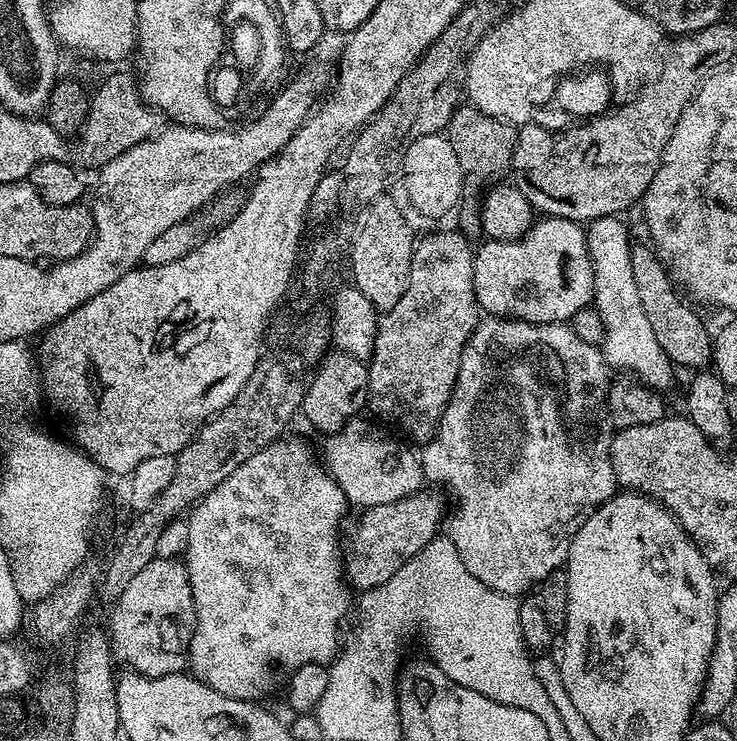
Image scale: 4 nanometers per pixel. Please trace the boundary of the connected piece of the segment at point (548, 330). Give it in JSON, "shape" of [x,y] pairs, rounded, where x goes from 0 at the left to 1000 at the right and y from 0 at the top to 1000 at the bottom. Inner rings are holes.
{"shape":[[[657,429],[647,436],[646,444],[642,445],[640,453],[632,462],[630,468],[630,476],[624,484],[624,498],[619,506],[619,514],[613,522],[613,530],[608,538],[608,547],[602,549],[601,559],[597,560],[594,568],[594,576],[590,579],[592,590],[577,602],[575,610],[573,609],[573,622],[575,632],[575,641],[582,649],[593,648],[597,653],[613,653],[613,659],[619,663],[619,692],[613,696],[613,718],[611,718],[611,726],[616,731],[616,737],[621,742],[621,748],[627,753],[627,758],[632,764],[632,769],[638,769],[638,775],[643,775],[643,780],[649,780],[661,794],[669,794],[673,799],[682,799],[685,804],[699,804],[701,807],[710,806],[711,798],[715,794],[726,795],[729,791],[738,787],[738,781],[745,777],[749,772],[758,772],[767,765],[771,749],[776,741],[776,733],[779,726],[784,721],[784,715],[795,704],[795,699],[801,699],[801,694],[807,691],[814,682],[820,680],[828,671],[837,668],[839,655],[836,650],[836,641],[833,640],[833,629],[830,628],[830,591],[832,584],[826,583],[813,583],[809,579],[809,560],[817,556],[821,549],[825,537],[825,525],[828,522],[828,511],[825,513],[825,506],[828,506],[828,498],[825,490],[820,486],[820,476],[813,468],[809,470],[803,464],[796,464],[792,460],[794,455],[788,449],[780,448],[769,436],[756,435],[753,437],[720,437],[712,432],[696,432],[693,429]],[[662,578],[668,583],[674,583],[678,590],[674,594],[668,594],[664,599],[657,599],[657,587],[661,586]]]}

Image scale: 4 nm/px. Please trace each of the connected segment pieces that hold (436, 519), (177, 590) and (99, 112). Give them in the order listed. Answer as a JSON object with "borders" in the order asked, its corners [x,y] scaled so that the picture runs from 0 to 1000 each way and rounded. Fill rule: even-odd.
{"borders":[[[[571,661],[528,680],[495,684],[488,692],[478,725],[469,729],[469,783],[484,796],[498,796],[524,787],[556,753],[593,727],[602,675],[592,664]]],[[[209,753],[166,796],[149,827],[151,883],[191,912],[231,912],[252,896],[252,854],[263,837],[255,768],[243,754]]],[[[157,97],[141,108],[141,115],[123,128],[119,161],[107,179],[109,211],[119,221],[140,224],[149,220],[160,208],[204,189],[212,182],[213,152],[198,139],[186,109],[168,97]]]]}

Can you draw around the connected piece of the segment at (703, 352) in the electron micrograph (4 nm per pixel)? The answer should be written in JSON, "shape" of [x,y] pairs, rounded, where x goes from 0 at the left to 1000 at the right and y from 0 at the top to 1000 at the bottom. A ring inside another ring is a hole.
{"shape":[[[859,328],[858,358],[860,381],[866,385],[866,404],[871,406],[871,418],[877,418],[877,429],[887,444],[887,456],[893,456],[893,467],[898,467],[906,484],[919,493],[929,491],[931,495],[939,497],[938,499],[959,498],[969,486],[967,449],[961,449],[959,440],[939,418],[940,412],[920,393],[913,374],[901,360],[894,344],[875,329]]]}

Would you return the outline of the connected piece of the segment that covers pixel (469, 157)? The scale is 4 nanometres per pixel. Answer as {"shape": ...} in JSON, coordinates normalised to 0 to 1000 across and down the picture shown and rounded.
{"shape":[[[639,138],[626,139],[615,151],[605,174],[612,197],[626,219],[626,227],[636,239],[646,243],[678,246],[693,233],[695,204],[700,200],[701,169],[674,157],[659,154]]]}

